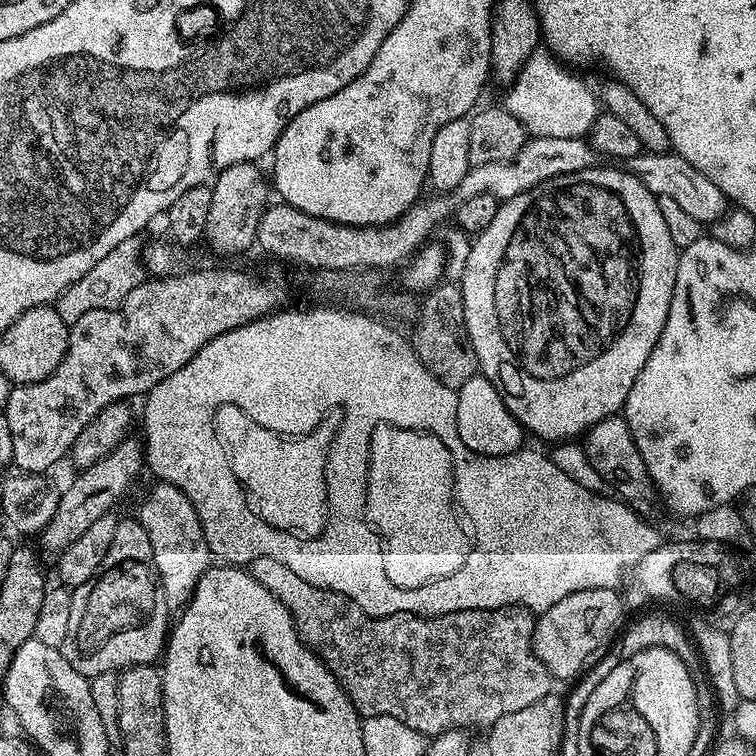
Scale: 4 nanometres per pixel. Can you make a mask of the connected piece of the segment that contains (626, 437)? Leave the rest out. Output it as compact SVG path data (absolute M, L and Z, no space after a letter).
M617 414L602 418L583 437L582 447L586 458L590 458L590 466L602 474L609 489L623 500L633 512L645 518L652 518L658 508L656 484L646 470L646 462L642 462L642 454L638 454L638 446L630 434L630 426L623 415Z

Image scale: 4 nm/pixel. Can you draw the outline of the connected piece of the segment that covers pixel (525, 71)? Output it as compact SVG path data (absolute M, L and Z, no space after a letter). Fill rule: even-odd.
M537 50L526 61L515 80L507 89L508 97L502 100L502 106L518 122L522 122L525 133L542 138L587 137L598 115L598 96L575 76L555 56L544 50Z

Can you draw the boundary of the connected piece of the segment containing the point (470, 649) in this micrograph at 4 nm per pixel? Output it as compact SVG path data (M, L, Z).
M258 558L250 565L250 571L255 580L262 582L262 586L266 586L266 590L270 590L270 594L274 594L274 598L278 598L282 602L282 606L286 606L286 610L290 610L290 614L294 618L296 633L319 656L320 661L334 674L334 678L338 678L338 682L346 690L350 702L361 717L390 715L398 718L398 722L406 722L406 726L418 730L425 738L433 738L442 735L444 731L487 729L494 722L498 722L498 718L506 718L506 714L514 714L517 710L523 710L525 706L531 706L532 703L538 702L538 698L546 698L553 691L552 676L546 670L546 666L542 666L540 659L532 652L532 635L536 625L536 616L529 608L523 606L488 607L486 610L458 610L454 614L442 614L441 616L415 616L409 612L399 612L393 616L368 616L350 598L346 598L334 590L310 586L310 582L298 578L298 574L294 574L294 570L290 570L288 566L282 566L282 562L278 562L274 558Z

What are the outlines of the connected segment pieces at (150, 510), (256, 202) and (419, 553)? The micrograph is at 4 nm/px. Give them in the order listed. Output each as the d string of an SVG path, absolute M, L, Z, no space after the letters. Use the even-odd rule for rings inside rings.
M156 482L153 485L140 504L138 519L150 537L150 546L154 550L154 566L158 566L166 606L169 613L176 614L194 594L198 578L202 578L202 574L213 567L214 557L190 498L186 498L186 494L173 484Z
M256 162L235 164L219 172L211 181L210 214L206 218L204 240L224 256L236 256L255 245L258 222L262 222L264 209L270 203L270 184L265 169L263 172L260 166Z
M376 418L370 426L367 451L372 464L372 482L368 490L366 514L362 514L364 528L370 530L372 524L382 530L386 540L382 568L385 579L399 592L418 592L420 588L432 588L432 584L444 584L443 579L454 574L470 560L470 550L466 548L464 504L460 500L460 488L456 488L456 468L452 462L452 448L442 448L447 440L439 437L428 426L406 426L394 424L394 420Z

